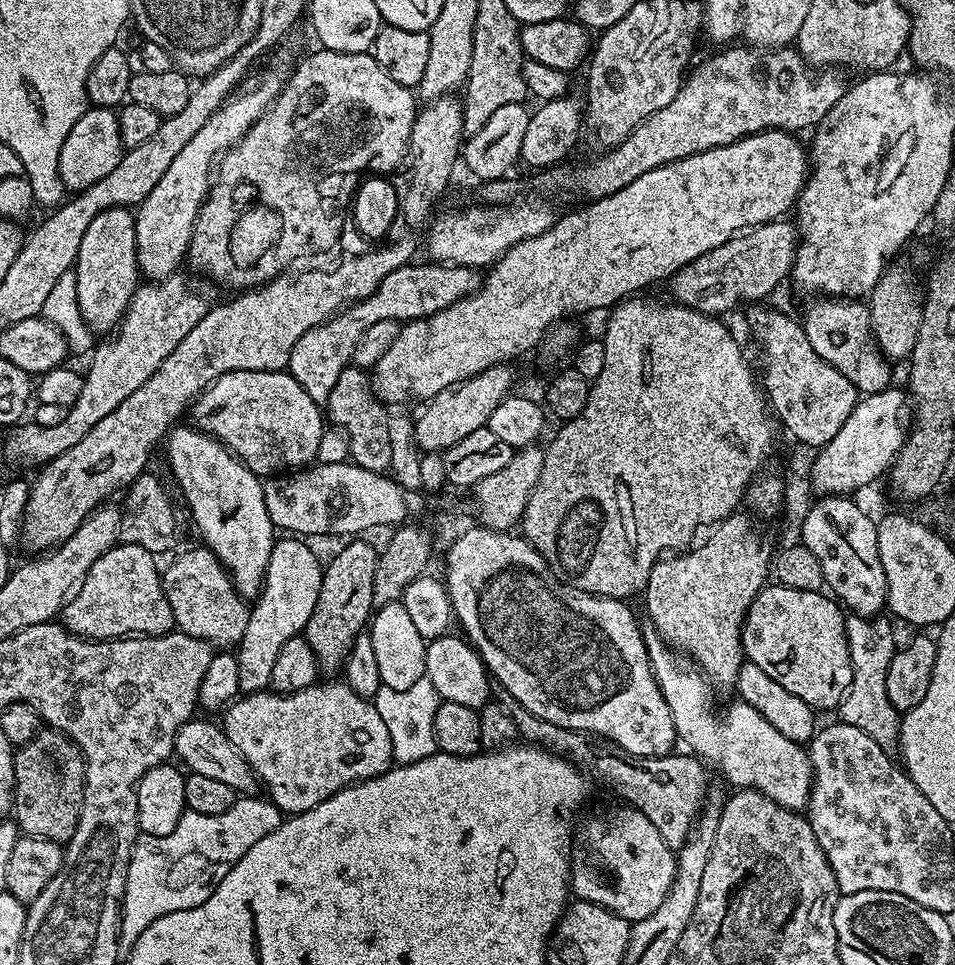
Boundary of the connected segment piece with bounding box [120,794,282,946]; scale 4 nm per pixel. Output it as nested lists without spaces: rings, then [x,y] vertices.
[[[254,794],[241,795],[234,802],[234,806],[226,810],[226,814],[198,814],[185,810],[178,826],[174,826],[170,834],[165,836],[137,835],[136,845],[132,847],[122,901],[120,939],[125,945],[132,945],[142,934],[142,930],[146,930],[150,922],[162,918],[162,914],[174,914],[174,910],[190,910],[206,902],[206,898],[214,894],[218,882],[222,882],[222,878],[230,874],[238,858],[242,858],[242,854],[246,854],[246,850],[250,850],[254,842],[266,838],[270,830],[278,830],[282,819],[280,807],[267,798],[261,798],[261,800],[257,798],[258,796]]]

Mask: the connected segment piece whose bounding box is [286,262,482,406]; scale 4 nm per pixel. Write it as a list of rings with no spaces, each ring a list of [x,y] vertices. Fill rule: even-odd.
[[[413,262],[394,270],[394,274],[386,274],[377,292],[341,311],[325,324],[310,329],[302,334],[302,338],[298,338],[298,342],[294,342],[286,370],[295,378],[298,386],[302,386],[306,394],[314,398],[316,404],[327,405],[330,390],[334,390],[334,384],[344,369],[353,363],[356,348],[364,339],[364,332],[370,330],[374,322],[425,320],[438,310],[454,306],[464,296],[472,295],[482,284],[481,277],[471,268],[439,262],[427,263]]]

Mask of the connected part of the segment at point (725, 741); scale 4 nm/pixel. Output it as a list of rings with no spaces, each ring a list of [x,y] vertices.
[[[648,626],[643,629],[646,654],[650,658],[650,666],[658,686],[662,690],[662,698],[666,698],[666,706],[670,706],[670,718],[674,718],[676,734],[681,745],[685,744],[687,751],[701,761],[713,764],[726,779],[733,785],[733,789],[752,788],[766,798],[778,802],[778,806],[788,808],[792,812],[807,809],[808,799],[812,793],[812,763],[808,757],[805,745],[796,744],[790,738],[778,734],[754,706],[744,700],[733,699],[729,708],[724,708],[720,713],[712,702],[713,685],[709,684],[704,673],[700,671],[688,657],[671,648],[668,643],[657,634],[656,629]]]

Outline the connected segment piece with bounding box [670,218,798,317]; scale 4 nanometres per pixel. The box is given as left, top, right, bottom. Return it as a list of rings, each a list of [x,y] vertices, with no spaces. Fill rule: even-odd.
[[[781,218],[770,224],[749,228],[739,236],[730,238],[730,242],[714,246],[714,250],[702,254],[702,258],[694,258],[694,262],[682,266],[682,270],[670,277],[671,299],[677,304],[685,304],[688,308],[715,317],[724,314],[720,312],[730,311],[739,300],[763,301],[760,300],[763,296],[770,295],[783,280],[789,279],[792,270],[798,228],[789,220]]]

